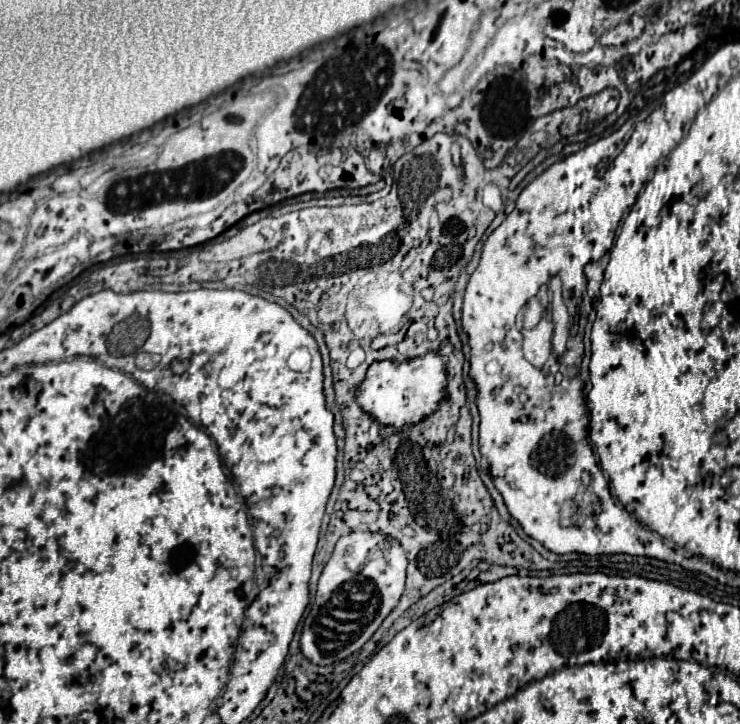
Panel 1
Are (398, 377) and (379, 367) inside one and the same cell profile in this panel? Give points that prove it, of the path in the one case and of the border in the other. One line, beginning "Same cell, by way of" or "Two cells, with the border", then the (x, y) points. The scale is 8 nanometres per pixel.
Same cell, by way of (388, 374)

